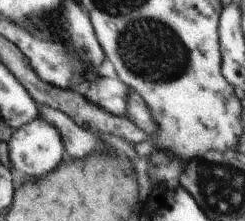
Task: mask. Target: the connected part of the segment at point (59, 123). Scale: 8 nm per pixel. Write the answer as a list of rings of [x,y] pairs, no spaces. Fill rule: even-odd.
[[[38,105],[38,108],[39,118],[52,124],[59,131],[64,142],[64,150],[71,158],[83,158],[99,148],[101,140],[92,132],[80,127],[62,110],[53,108],[51,105]]]

